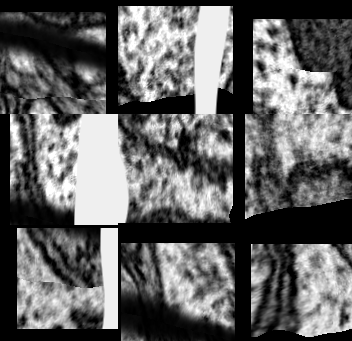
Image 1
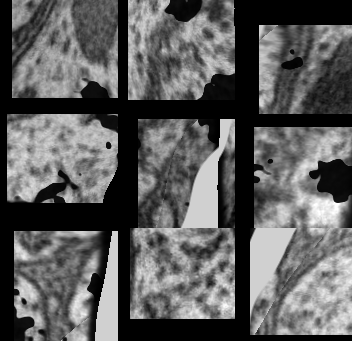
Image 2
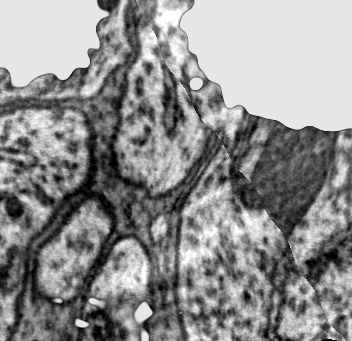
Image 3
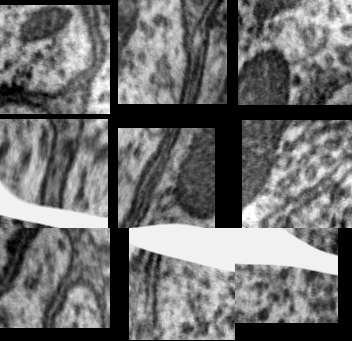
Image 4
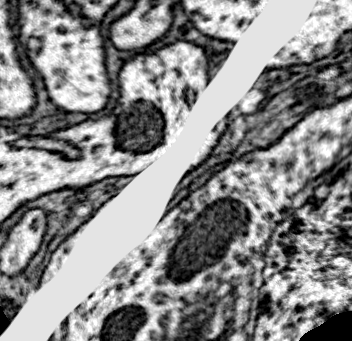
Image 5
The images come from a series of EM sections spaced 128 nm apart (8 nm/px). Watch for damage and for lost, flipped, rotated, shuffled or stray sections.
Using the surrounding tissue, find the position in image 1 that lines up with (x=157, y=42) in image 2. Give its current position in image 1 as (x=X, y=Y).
(x=280, y=101)

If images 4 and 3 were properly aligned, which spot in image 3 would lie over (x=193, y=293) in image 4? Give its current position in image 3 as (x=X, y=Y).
(x=215, y=227)

